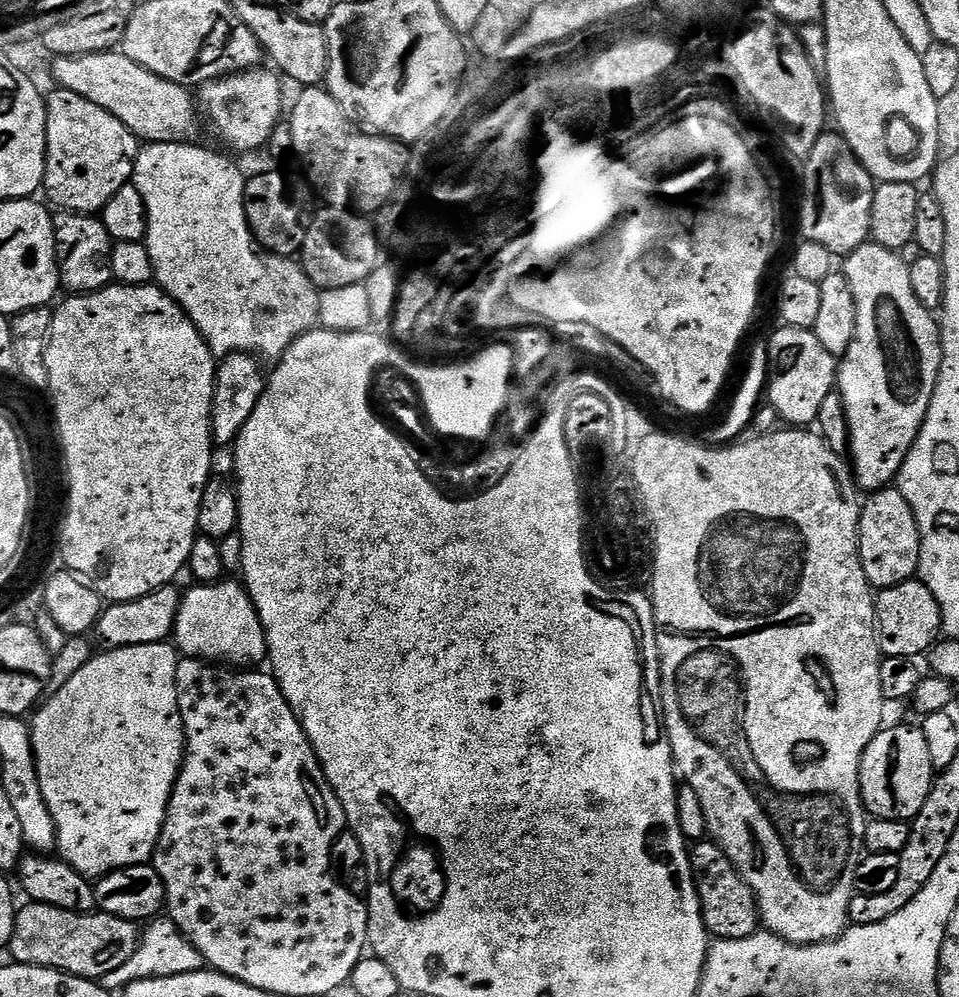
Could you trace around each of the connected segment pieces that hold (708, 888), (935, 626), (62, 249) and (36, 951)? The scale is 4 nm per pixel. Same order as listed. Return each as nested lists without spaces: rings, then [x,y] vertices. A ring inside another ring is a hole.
[[[705,838],[693,843],[690,848],[692,861],[692,877],[696,880],[696,893],[700,899],[700,913],[704,919],[704,926],[713,937],[733,940],[751,936],[758,928],[758,909],[756,894],[751,884],[747,884],[740,876],[739,870],[729,862],[728,856],[711,839]]]
[[[913,578],[875,593],[876,640],[884,656],[923,657],[942,636],[940,607],[923,580]]]
[[[60,210],[55,213],[52,229],[56,232],[56,258],[60,286],[65,293],[96,292],[113,283],[112,271],[108,263],[114,241],[99,215]]]
[[[28,902],[17,911],[12,937],[7,951],[12,952],[11,959],[18,964],[32,964],[35,968],[56,968],[68,972],[71,976],[80,976],[84,980],[99,981],[100,977],[118,970],[135,952],[138,928],[133,921],[114,918],[99,910],[94,912],[71,912],[58,906]]]

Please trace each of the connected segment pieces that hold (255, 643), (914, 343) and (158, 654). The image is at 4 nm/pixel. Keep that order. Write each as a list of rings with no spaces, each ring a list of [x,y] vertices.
[[[224,578],[215,583],[197,583],[194,587],[180,598],[174,629],[175,647],[185,657],[205,662],[223,662],[228,666],[263,665],[268,655],[266,634],[243,583],[236,581],[235,584],[232,578]]]
[[[875,242],[863,244],[858,250],[854,250],[849,256],[843,257],[842,271],[844,277],[850,282],[850,290],[854,294],[854,306],[856,307],[856,325],[854,326],[854,342],[846,350],[846,354],[838,364],[838,391],[844,409],[848,415],[848,452],[850,453],[850,467],[852,475],[861,489],[879,490],[887,488],[895,481],[896,475],[900,472],[902,462],[906,454],[914,446],[914,442],[920,433],[920,427],[924,425],[924,419],[928,413],[928,407],[934,394],[934,386],[938,382],[938,374],[942,366],[942,346],[940,345],[940,325],[937,317],[933,315],[929,308],[922,306],[918,302],[918,297],[914,295],[914,290],[910,287],[909,261],[903,260],[899,251],[891,248],[884,248]]]
[[[171,643],[147,644],[146,646],[126,646],[125,648],[108,648],[104,653],[93,655],[91,660],[71,676],[61,688],[51,693],[39,705],[38,711],[31,717],[32,745],[36,755],[38,782],[42,782],[42,798],[46,798],[46,806],[50,806],[50,814],[56,827],[56,847],[59,859],[78,874],[89,878],[99,878],[116,868],[138,866],[149,863],[156,850],[156,839],[164,829],[164,819],[168,813],[168,803],[172,797],[172,788],[184,763],[184,723],[178,706],[178,690],[176,689],[176,665],[178,652]]]

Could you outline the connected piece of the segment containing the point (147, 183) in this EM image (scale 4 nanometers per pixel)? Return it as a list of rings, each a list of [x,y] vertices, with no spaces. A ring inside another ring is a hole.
[[[173,142],[170,144],[145,143],[136,153],[136,162],[132,166],[131,183],[135,184],[138,194],[142,194],[142,202],[146,202],[146,214],[148,215],[148,234],[146,243],[148,253],[154,266],[154,280],[158,287],[174,301],[180,305],[180,309],[187,314],[190,322],[198,330],[200,337],[208,343],[208,349],[212,351],[213,356],[223,358],[232,352],[246,352],[250,356],[279,361],[283,356],[285,349],[292,344],[296,337],[303,332],[310,332],[318,324],[318,291],[312,280],[304,273],[303,267],[295,259],[287,256],[276,256],[272,252],[263,251],[256,238],[253,236],[246,210],[244,209],[244,186],[246,183],[245,173],[240,173],[240,168],[235,164],[231,155],[223,151],[211,152],[208,148],[203,148],[200,144],[193,142]]]

